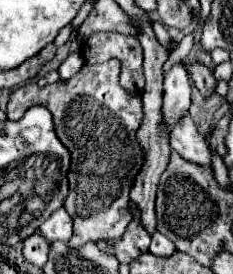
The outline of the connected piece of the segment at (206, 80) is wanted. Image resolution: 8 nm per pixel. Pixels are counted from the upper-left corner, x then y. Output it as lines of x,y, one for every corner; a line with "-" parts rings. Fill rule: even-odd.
194,60
194,62
188,62
188,64
184,64
184,66
186,66
186,70
190,72
192,82
198,86
198,90
200,90
202,94
210,94
210,92
214,90
216,78
214,78
214,74
212,74
202,62

